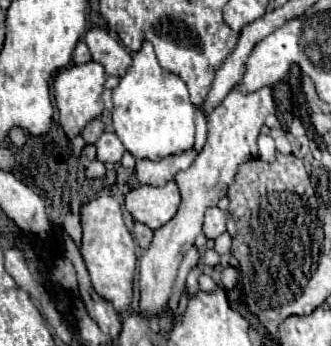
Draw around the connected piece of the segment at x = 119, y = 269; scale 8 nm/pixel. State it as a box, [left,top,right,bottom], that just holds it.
[82,195,136,313]

